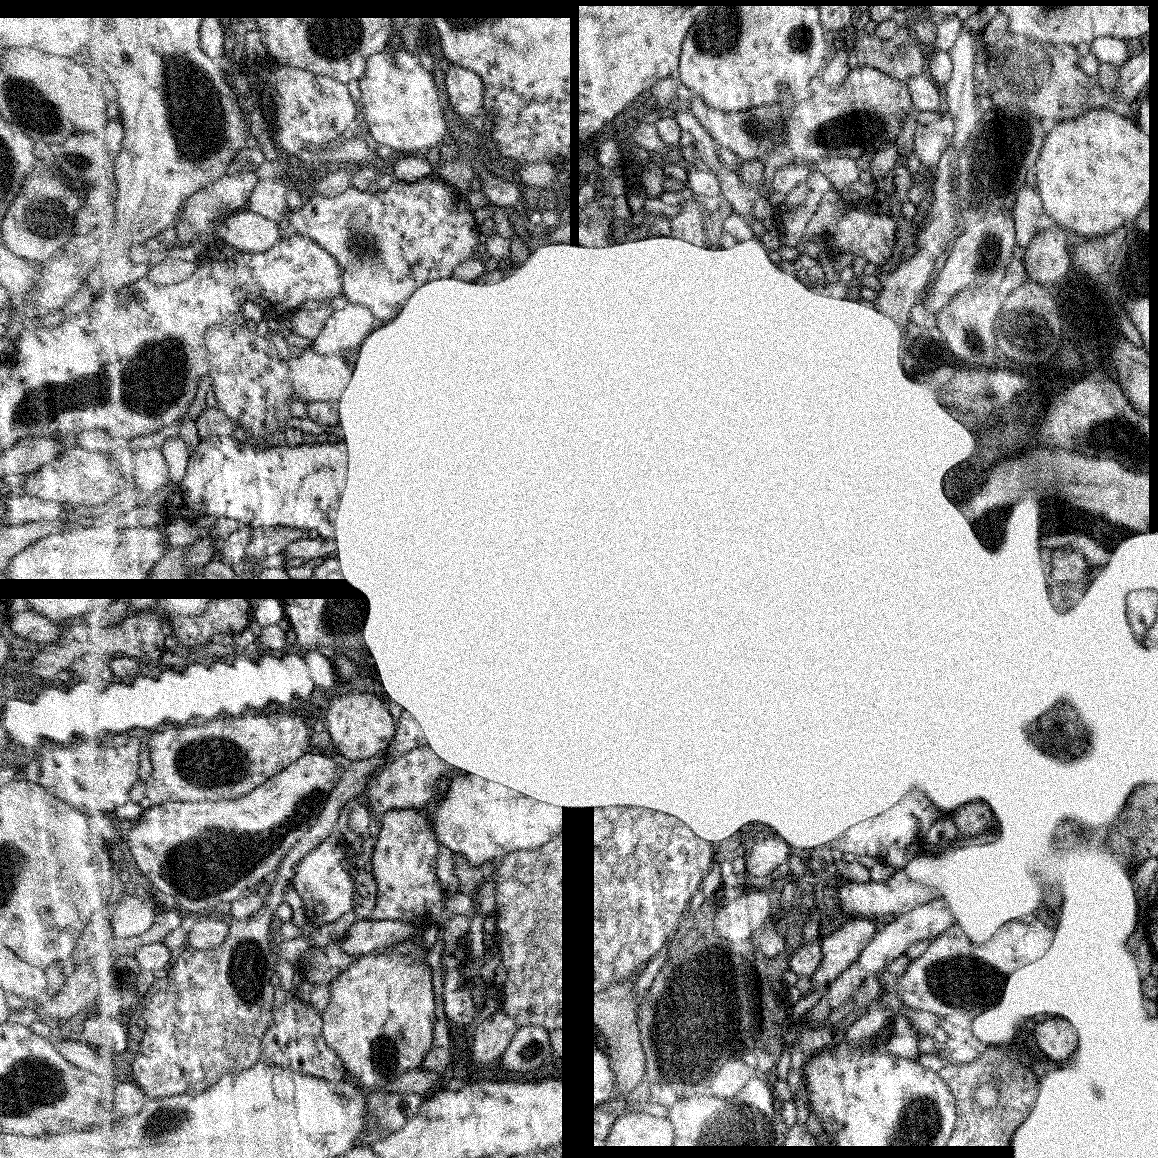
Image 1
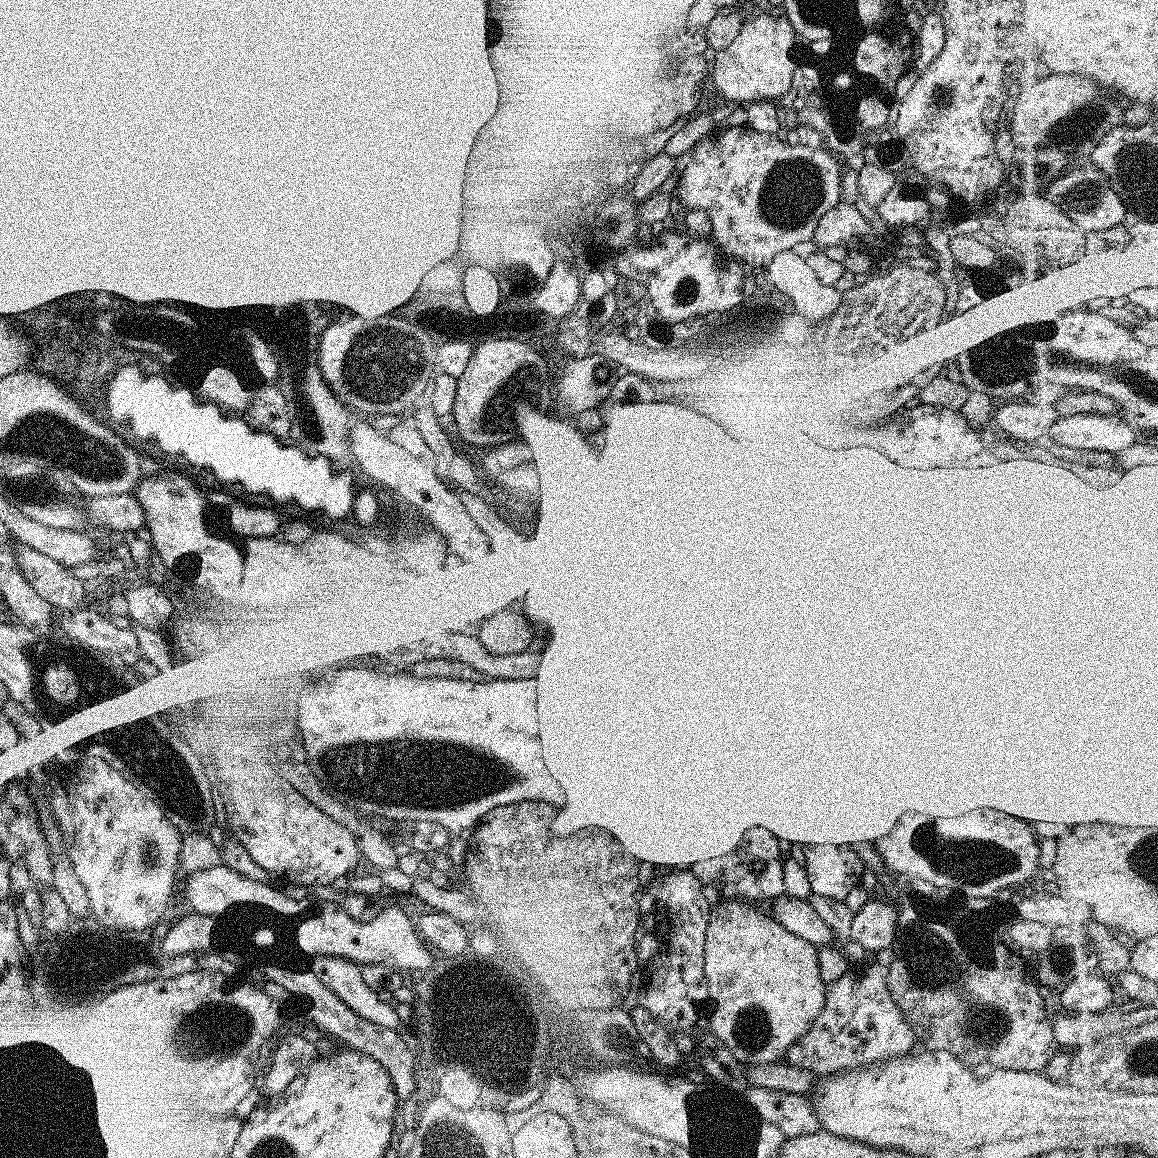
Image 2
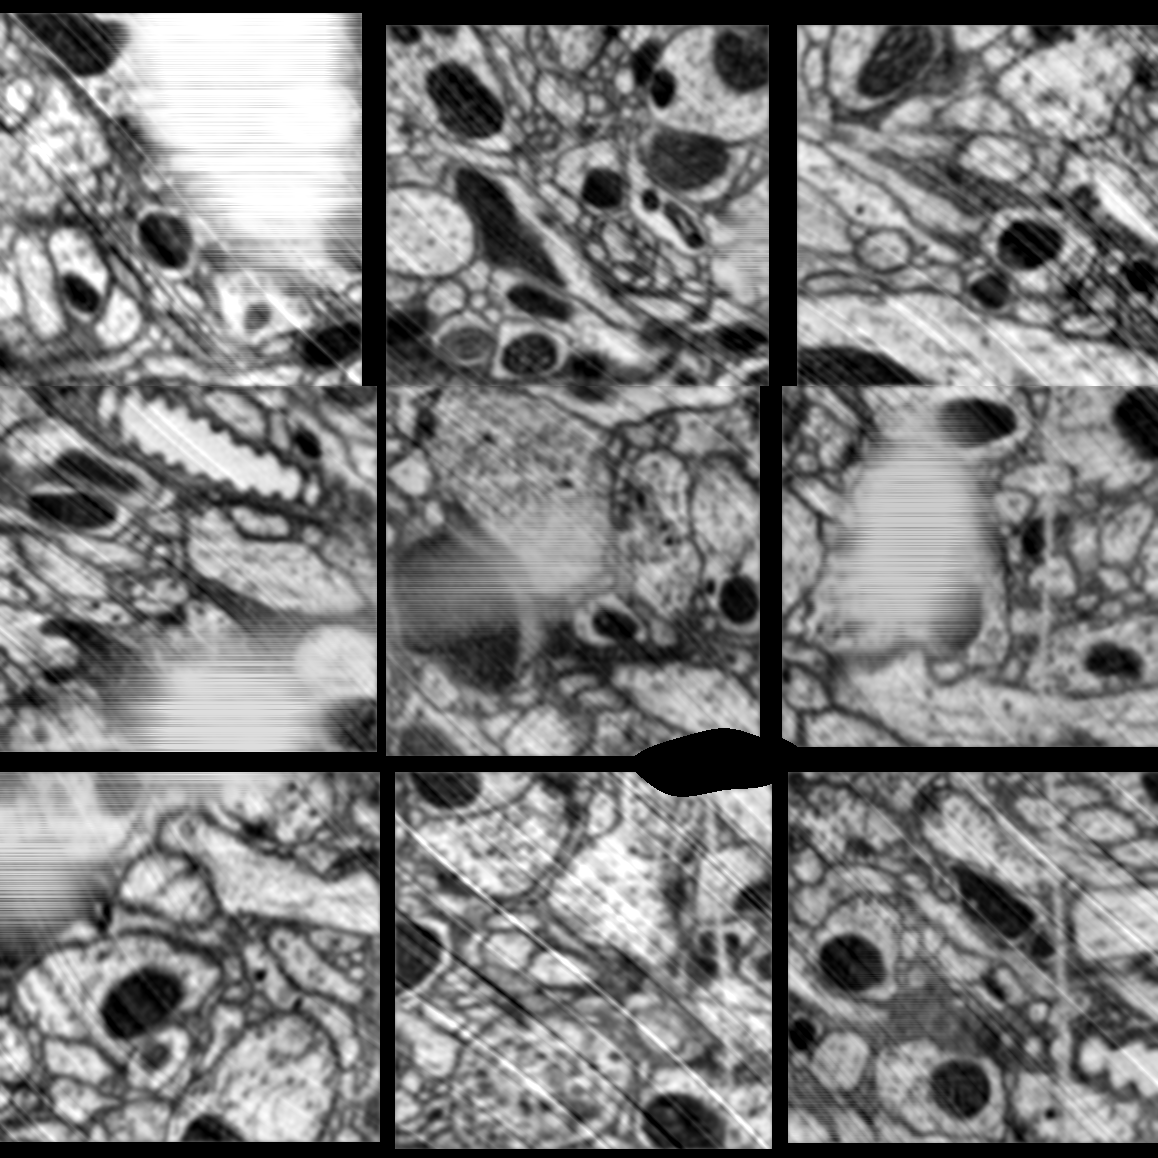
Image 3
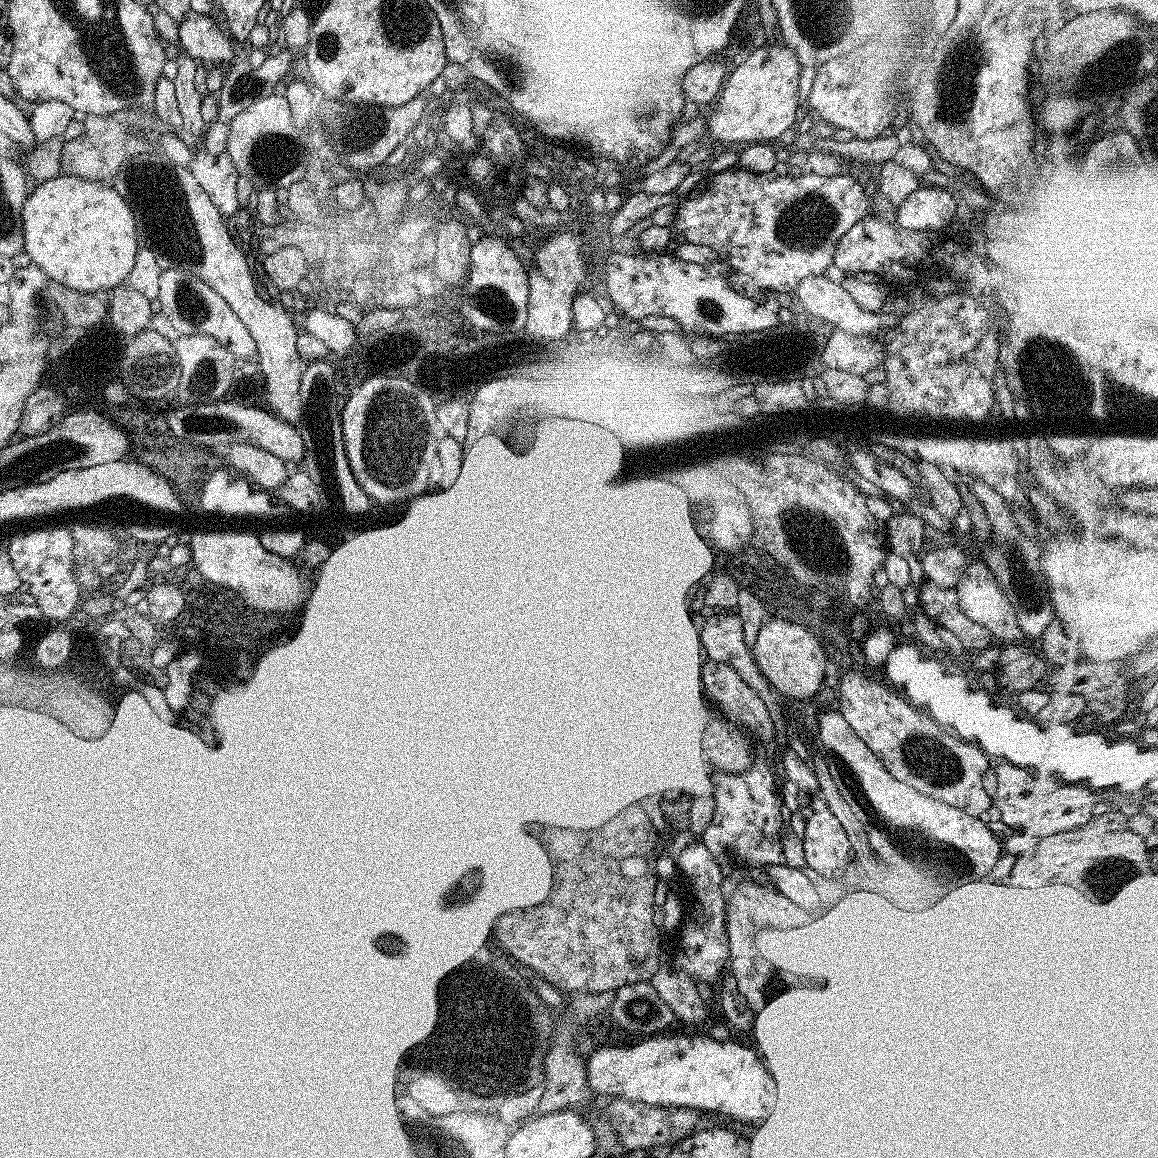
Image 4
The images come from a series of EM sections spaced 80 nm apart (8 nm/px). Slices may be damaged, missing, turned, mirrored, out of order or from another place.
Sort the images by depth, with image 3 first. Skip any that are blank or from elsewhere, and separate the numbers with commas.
3, 2, 4, 1

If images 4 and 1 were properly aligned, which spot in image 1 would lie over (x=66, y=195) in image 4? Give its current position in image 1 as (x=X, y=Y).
(x=1102, y=131)

